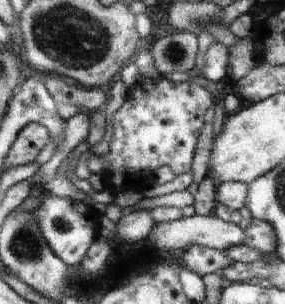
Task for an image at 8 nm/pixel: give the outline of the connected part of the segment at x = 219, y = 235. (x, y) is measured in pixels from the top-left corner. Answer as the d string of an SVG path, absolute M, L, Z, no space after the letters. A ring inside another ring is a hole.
M215 216L182 217L178 221L155 225L149 236L153 244L162 248L186 249L198 245L226 252L230 247L244 244L241 226Z

